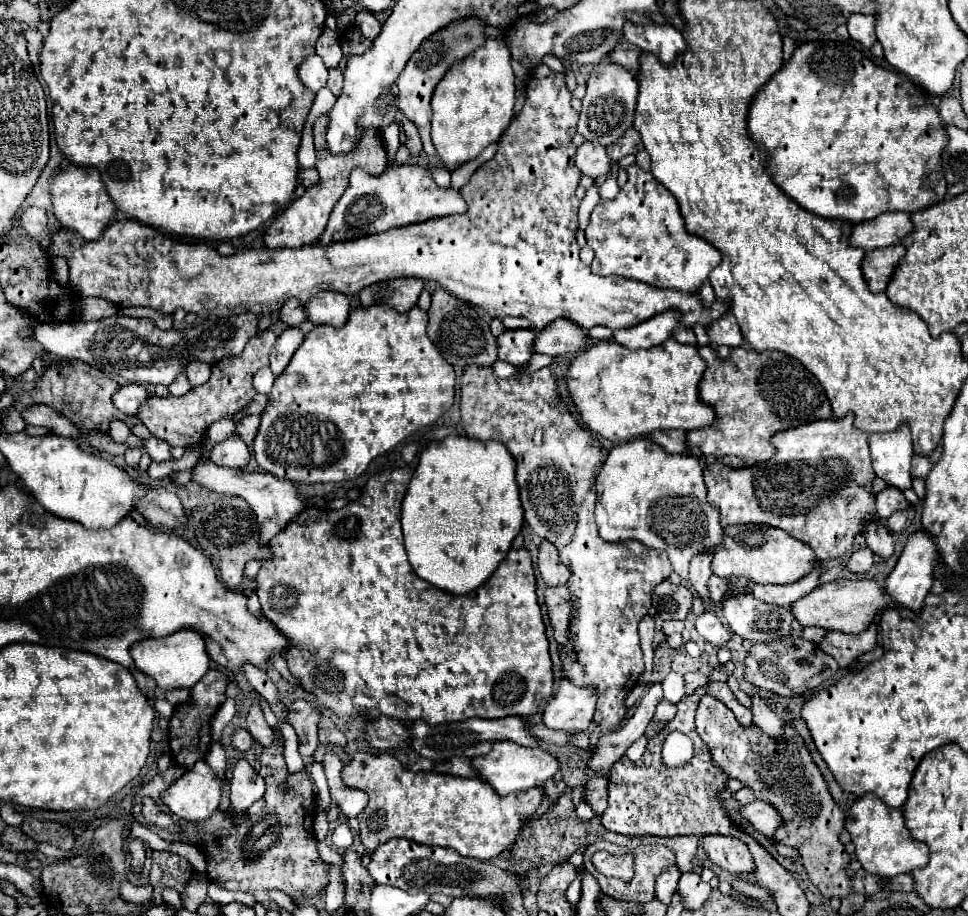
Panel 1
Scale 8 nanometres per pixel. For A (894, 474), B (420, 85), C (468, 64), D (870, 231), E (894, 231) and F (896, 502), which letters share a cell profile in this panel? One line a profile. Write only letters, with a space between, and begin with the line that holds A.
A
B
C
D E
F

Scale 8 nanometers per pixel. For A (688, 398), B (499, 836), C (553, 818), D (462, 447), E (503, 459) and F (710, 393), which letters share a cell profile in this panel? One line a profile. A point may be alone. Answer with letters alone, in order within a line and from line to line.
A
B
C
D E
F

